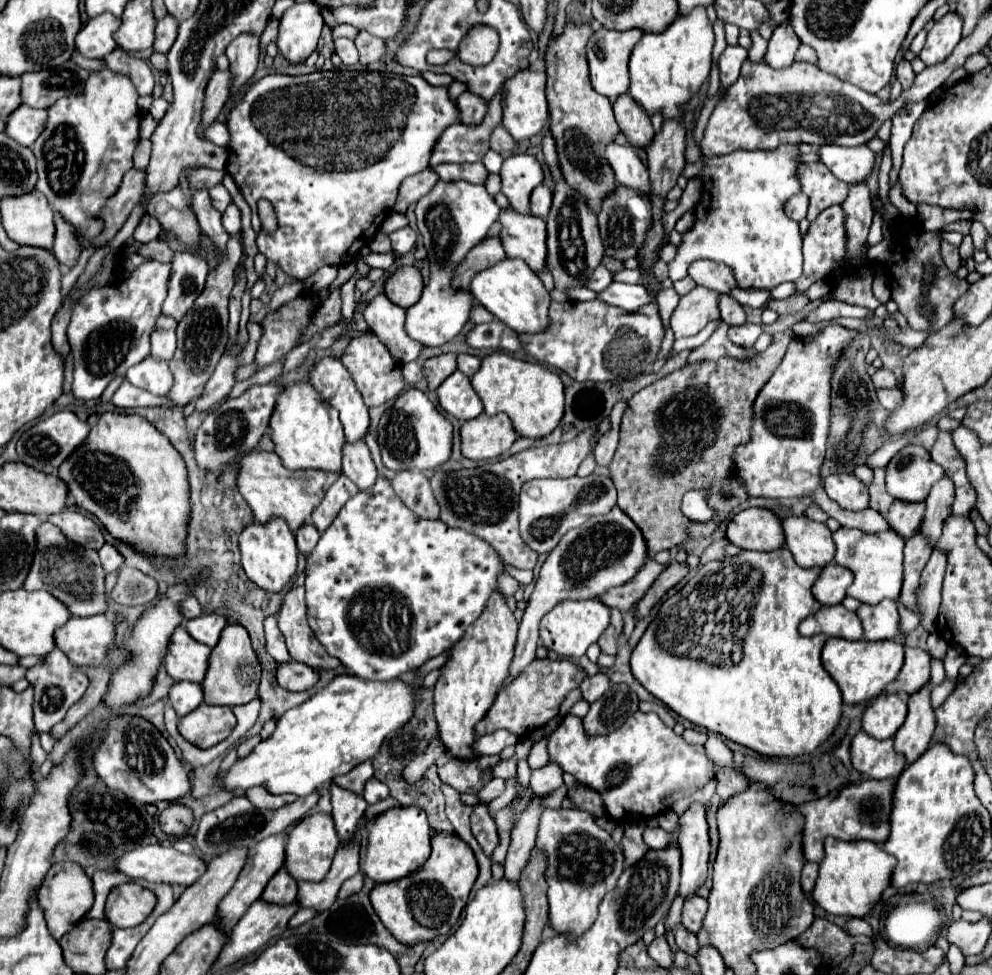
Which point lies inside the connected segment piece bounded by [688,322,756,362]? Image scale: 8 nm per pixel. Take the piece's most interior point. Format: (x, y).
(718, 344)

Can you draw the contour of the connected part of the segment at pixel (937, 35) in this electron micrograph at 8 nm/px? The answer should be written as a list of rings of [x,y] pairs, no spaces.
[[[946,12],[936,24],[934,28],[928,32],[926,44],[920,52],[920,60],[926,66],[944,62],[944,58],[948,58],[948,54],[952,54],[954,46],[960,42],[962,38],[962,18],[958,12]]]

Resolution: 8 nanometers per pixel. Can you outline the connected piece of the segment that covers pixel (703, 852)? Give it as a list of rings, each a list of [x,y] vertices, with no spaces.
[[[700,802],[690,804],[690,808],[680,816],[680,834],[678,848],[682,854],[680,860],[680,894],[694,894],[698,886],[704,884],[710,858],[710,836],[706,822],[706,808]]]

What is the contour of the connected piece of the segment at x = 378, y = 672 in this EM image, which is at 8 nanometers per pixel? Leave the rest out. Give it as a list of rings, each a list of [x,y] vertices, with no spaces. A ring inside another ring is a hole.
[[[378,474],[374,486],[352,496],[306,558],[308,624],[318,642],[326,650],[330,646],[330,656],[340,662],[346,658],[346,668],[360,662],[364,680],[394,680],[446,652],[462,638],[466,628],[482,614],[490,594],[498,590],[496,578],[502,570],[502,560],[490,544],[440,520],[420,518]]]

